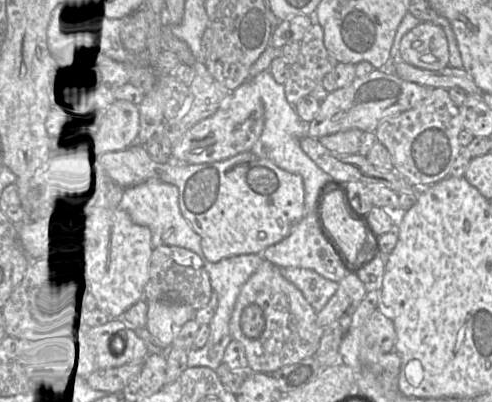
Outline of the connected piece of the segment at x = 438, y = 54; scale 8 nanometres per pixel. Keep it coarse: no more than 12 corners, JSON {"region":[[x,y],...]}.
{"region":[[420,22],[400,42],[400,60],[431,71],[449,66],[441,26]]}

